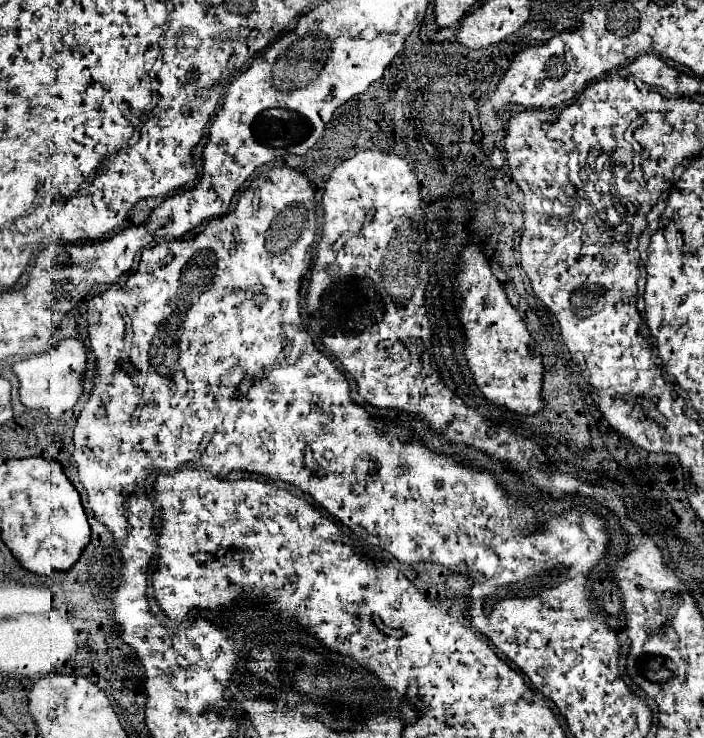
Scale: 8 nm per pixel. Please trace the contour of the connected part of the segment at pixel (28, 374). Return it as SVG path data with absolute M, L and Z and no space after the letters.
M63 339L59 345L47 349L41 355L29 357L13 365L15 375L19 377L21 403L25 407L45 411L51 419L59 419L65 411L73 409L73 405L83 395L85 371L87 371L87 349L79 339Z

